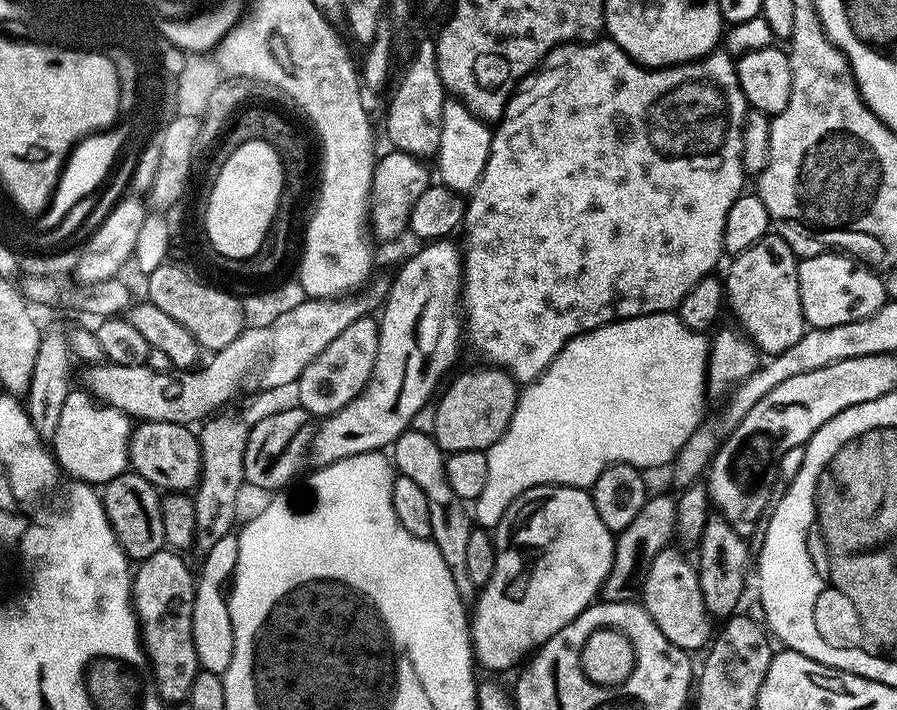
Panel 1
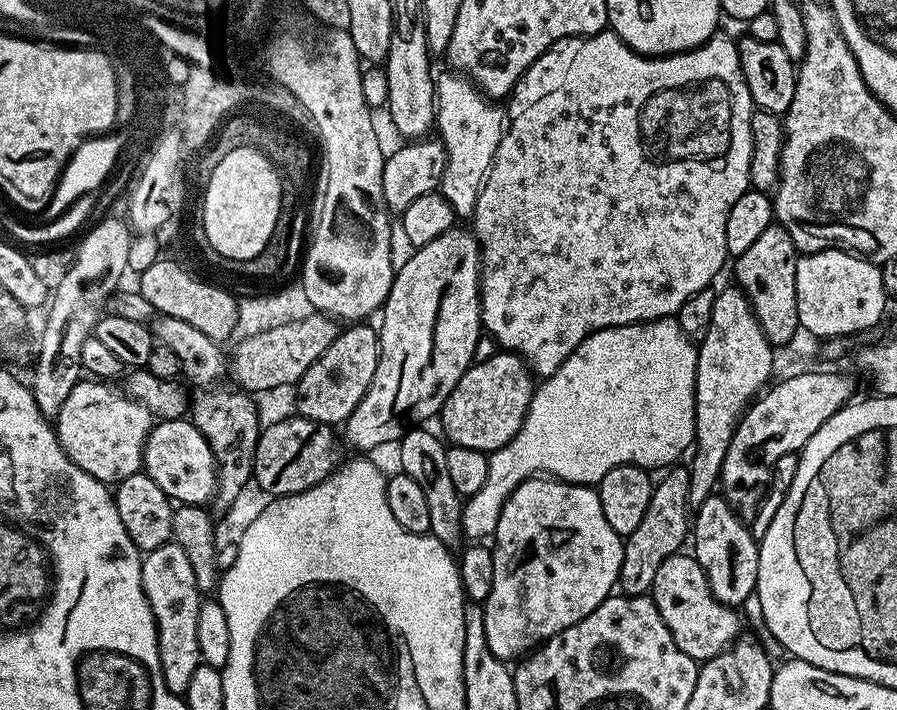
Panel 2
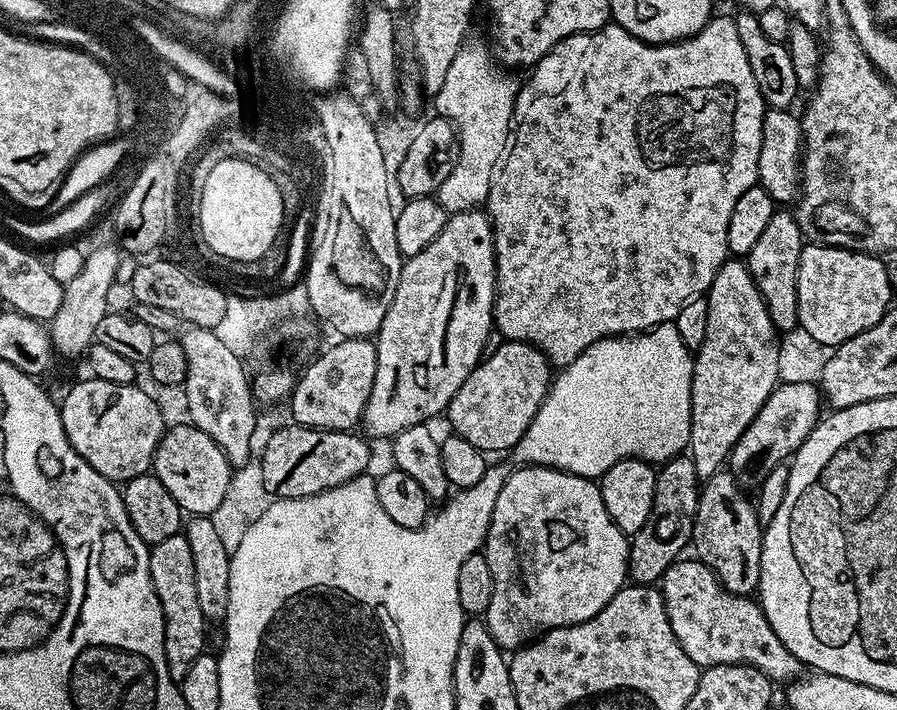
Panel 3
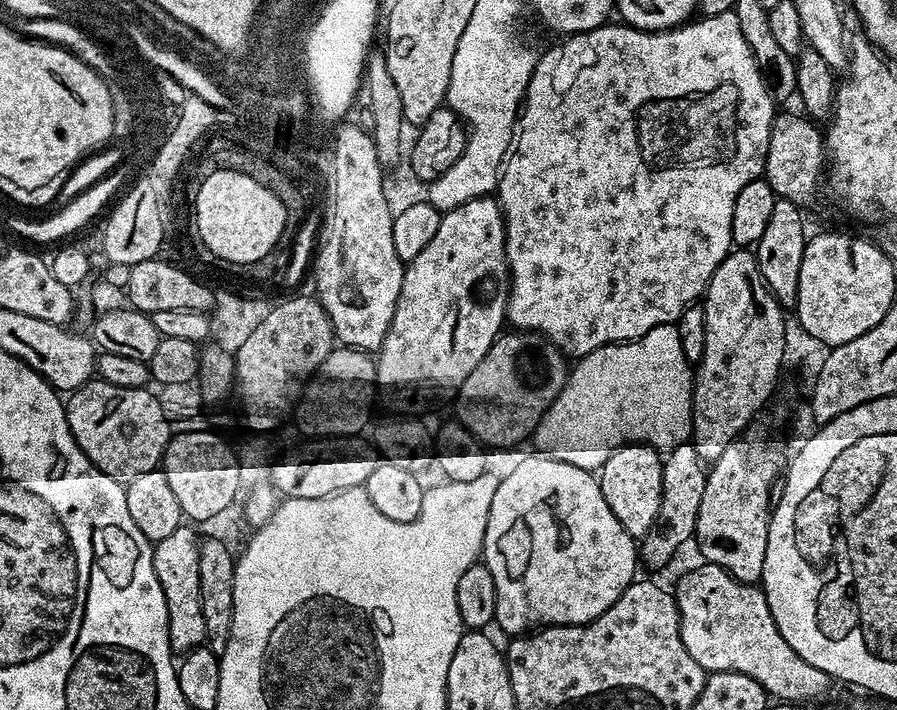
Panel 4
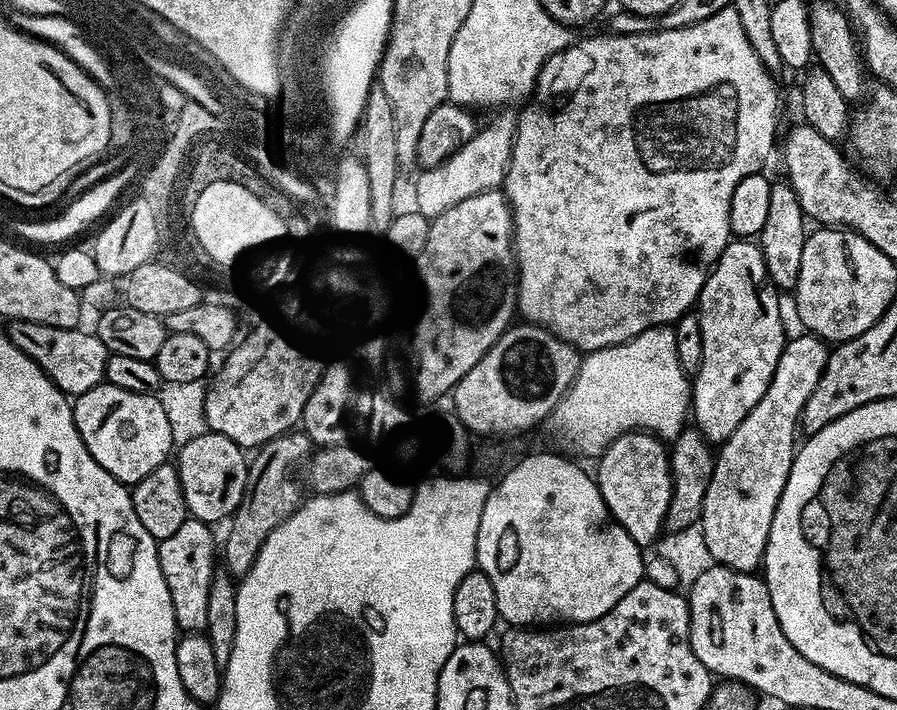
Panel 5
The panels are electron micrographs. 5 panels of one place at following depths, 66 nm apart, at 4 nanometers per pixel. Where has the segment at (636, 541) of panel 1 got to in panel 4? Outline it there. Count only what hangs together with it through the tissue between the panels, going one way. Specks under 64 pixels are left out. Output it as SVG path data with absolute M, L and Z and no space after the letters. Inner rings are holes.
M692 442L679 444L663 457L662 502L658 506L658 518L650 526L638 544L638 556L648 568L664 568L676 556L676 551L696 534L698 506L702 502L702 490L706 490L708 468L698 456Z

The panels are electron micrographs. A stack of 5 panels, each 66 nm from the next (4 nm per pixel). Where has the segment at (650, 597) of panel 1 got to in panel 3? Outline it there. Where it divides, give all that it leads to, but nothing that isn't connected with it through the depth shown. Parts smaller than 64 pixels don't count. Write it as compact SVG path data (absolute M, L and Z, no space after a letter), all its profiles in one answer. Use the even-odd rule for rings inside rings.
M695 558L675 560L666 570L664 577L659 580L658 587L664 595L666 614L670 618L670 630L674 630L674 638L678 638L682 650L686 650L686 654L690 654L692 661L700 665L701 669L715 664L749 664L762 670L762 674L766 674L773 682L791 682L801 675L800 660L794 658L794 654L786 650L778 634L774 634L759 603L752 596L735 596L727 592L714 574L714 570L710 570L710 566Z

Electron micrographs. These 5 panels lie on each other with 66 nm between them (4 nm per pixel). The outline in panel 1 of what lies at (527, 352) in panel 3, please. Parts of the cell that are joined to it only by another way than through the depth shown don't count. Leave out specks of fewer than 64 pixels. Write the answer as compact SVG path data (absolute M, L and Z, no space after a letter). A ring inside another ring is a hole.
M483 366L477 372L464 372L448 388L448 393L444 397L439 397L440 405L436 408L436 430L434 437L437 445L445 454L454 452L465 452L474 450L475 452L487 450L495 440L500 439L508 430L512 423L512 415L516 409L518 399L518 384L512 379L512 373L495 366Z

